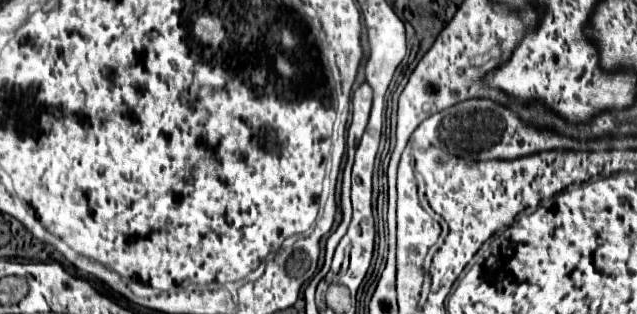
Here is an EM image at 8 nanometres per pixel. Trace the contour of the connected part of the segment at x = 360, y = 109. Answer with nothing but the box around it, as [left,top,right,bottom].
[347,82,371,156]

